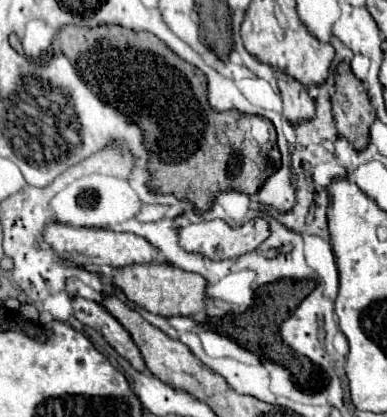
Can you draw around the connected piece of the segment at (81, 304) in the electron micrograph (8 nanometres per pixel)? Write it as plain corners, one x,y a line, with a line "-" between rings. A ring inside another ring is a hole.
81,296
73,298
73,310
75,310
75,318
79,322
83,322
85,326
97,330
113,348
119,356
123,356
135,370
145,372
145,362
143,356
139,352
139,348
135,346
135,342
131,340
129,332
97,302
89,302
83,300

